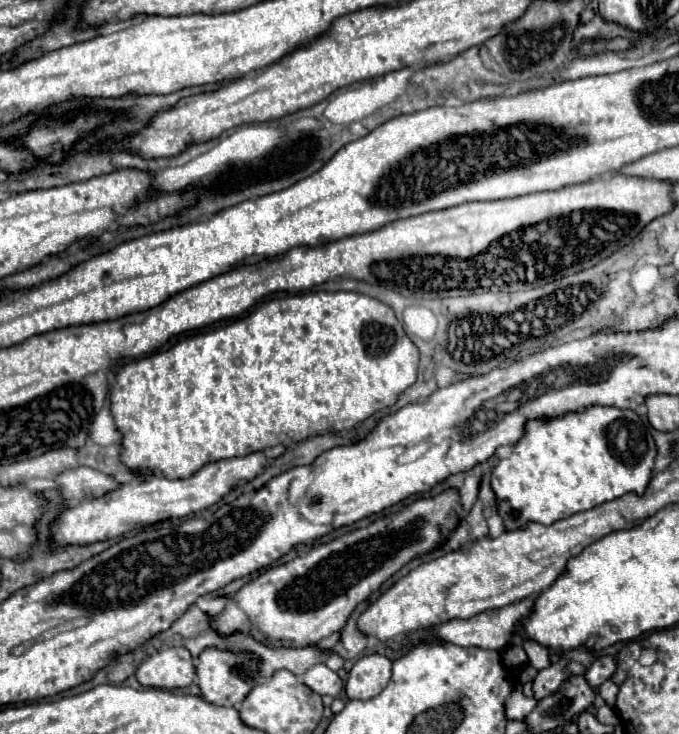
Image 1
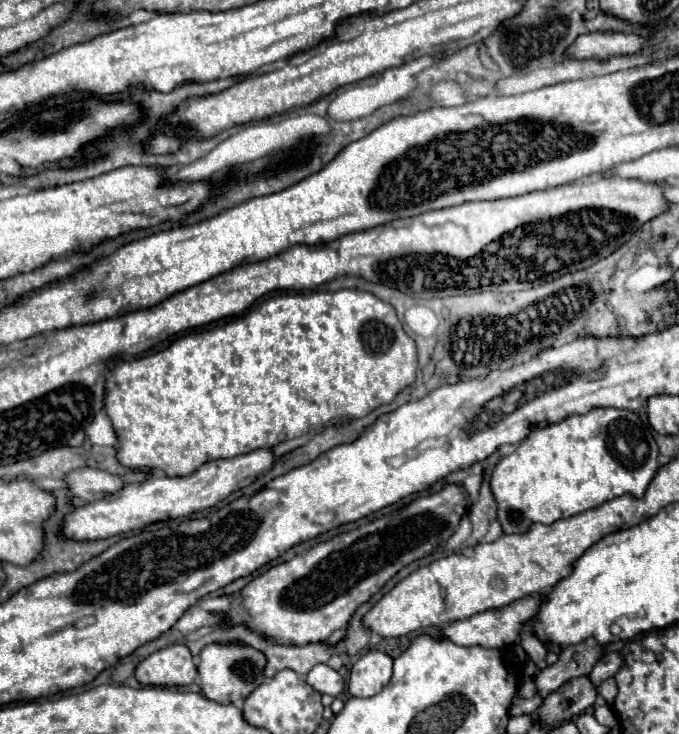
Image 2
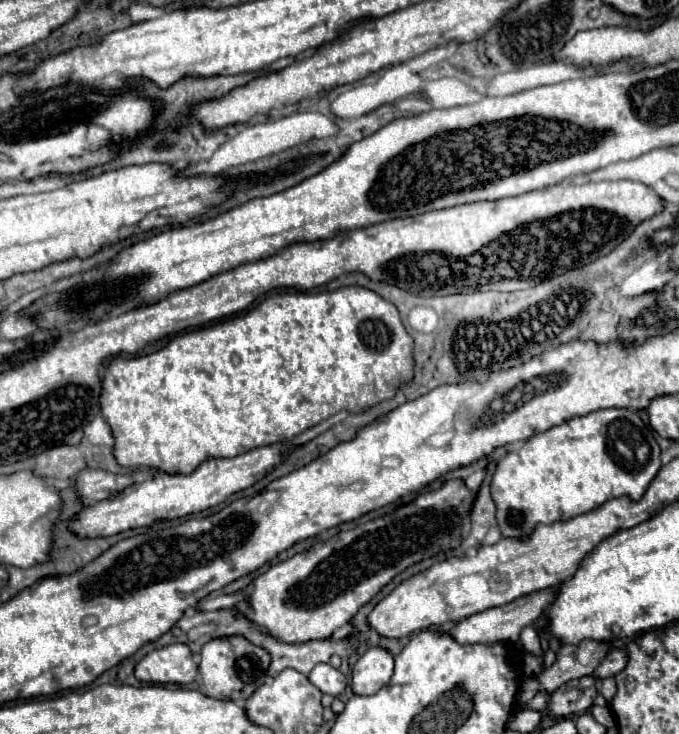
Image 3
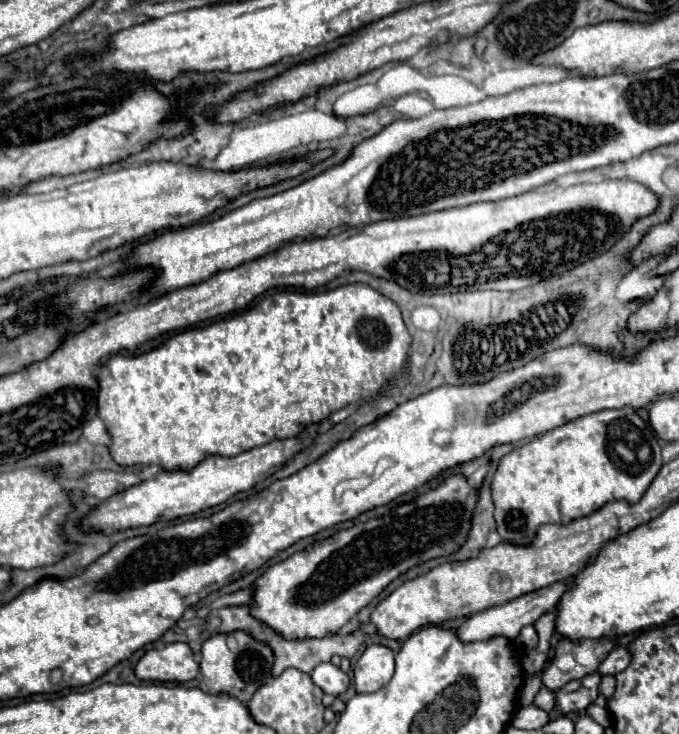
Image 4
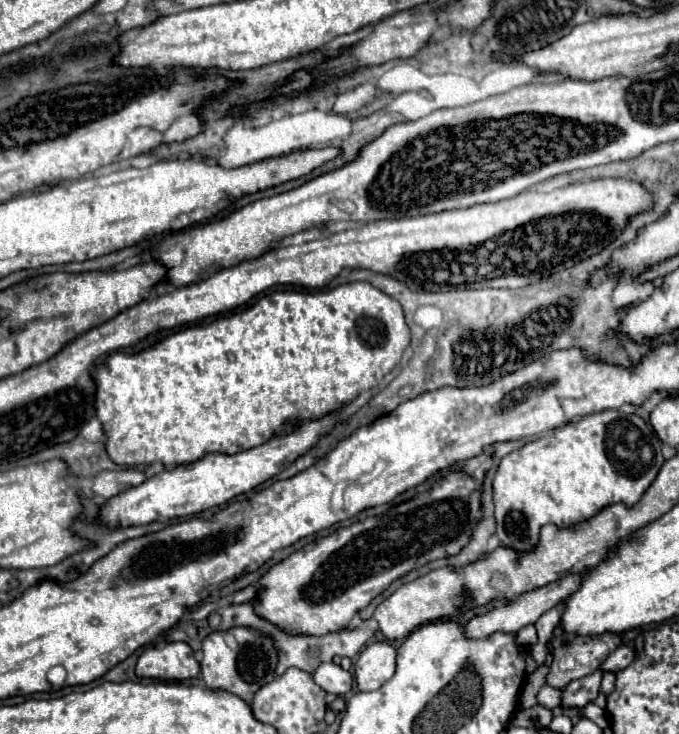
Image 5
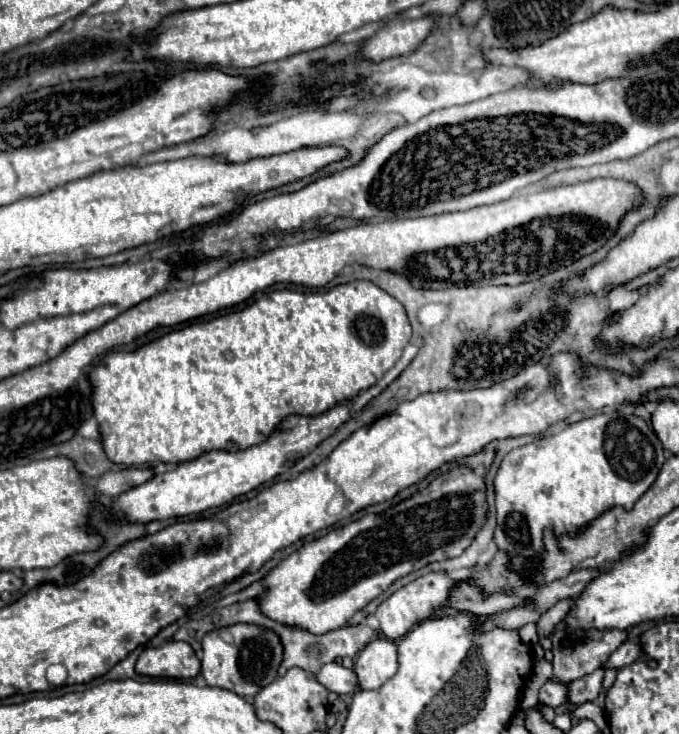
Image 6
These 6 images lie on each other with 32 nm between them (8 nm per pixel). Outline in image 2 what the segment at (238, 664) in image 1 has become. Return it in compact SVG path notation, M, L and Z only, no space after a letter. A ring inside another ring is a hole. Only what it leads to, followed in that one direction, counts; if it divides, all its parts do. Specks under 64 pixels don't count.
M230 642L230 644L208 644L202 648L200 654L200 664L198 664L198 674L200 674L200 686L204 690L204 696L210 700L216 700L220 704L236 704L242 706L246 696L258 684L262 684L264 678L264 668L266 668L266 656L264 652L244 644L244 642Z

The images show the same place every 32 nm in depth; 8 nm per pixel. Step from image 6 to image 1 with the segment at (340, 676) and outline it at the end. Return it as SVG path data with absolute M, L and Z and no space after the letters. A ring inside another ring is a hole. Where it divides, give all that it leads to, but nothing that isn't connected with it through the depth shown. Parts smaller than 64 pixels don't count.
M316 664L316 666L312 666L306 674L304 674L304 684L308 686L308 688L312 688L314 692L318 692L318 694L330 694L330 696L338 696L340 694L340 690L344 688L344 682L342 682L342 678L334 672L334 670L330 670L326 664Z

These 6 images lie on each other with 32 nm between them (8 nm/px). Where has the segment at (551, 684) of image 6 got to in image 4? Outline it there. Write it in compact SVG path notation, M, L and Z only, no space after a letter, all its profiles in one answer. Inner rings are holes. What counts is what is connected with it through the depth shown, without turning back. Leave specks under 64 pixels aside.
M542 686L542 690L540 690L540 692L536 694L536 698L534 698L534 704L550 712L550 710L556 706L556 690L550 692L550 688Z

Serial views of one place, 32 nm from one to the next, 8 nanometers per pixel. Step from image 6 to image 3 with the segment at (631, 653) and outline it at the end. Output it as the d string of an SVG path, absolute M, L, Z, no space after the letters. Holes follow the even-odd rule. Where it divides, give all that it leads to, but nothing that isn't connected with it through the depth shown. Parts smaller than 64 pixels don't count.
M612 650L602 662L600 666L594 670L596 678L608 678L614 676L618 672L622 672L622 668L626 668L628 664L628 654L624 650Z

